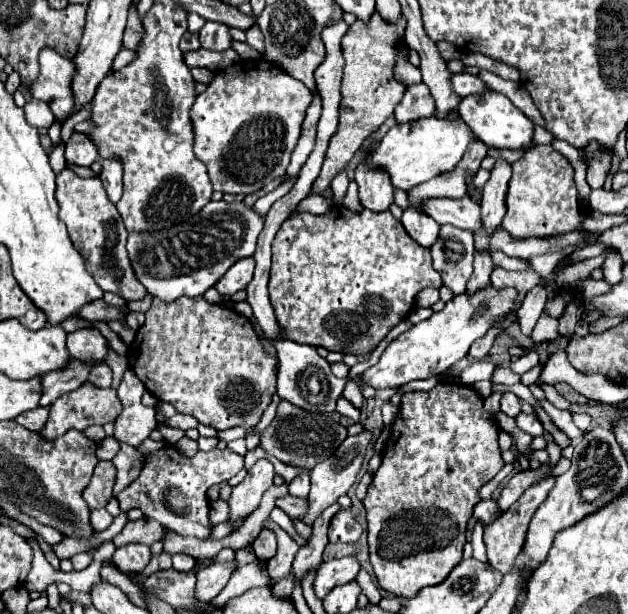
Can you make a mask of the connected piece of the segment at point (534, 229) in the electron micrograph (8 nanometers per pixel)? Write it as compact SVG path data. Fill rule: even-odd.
M534 145L518 161L512 163L506 207L508 211L502 227L512 235L512 239L546 239L564 235L568 231L580 231L582 221L586 219L586 211L580 209L578 203L574 169L564 155L552 149L552 145Z

